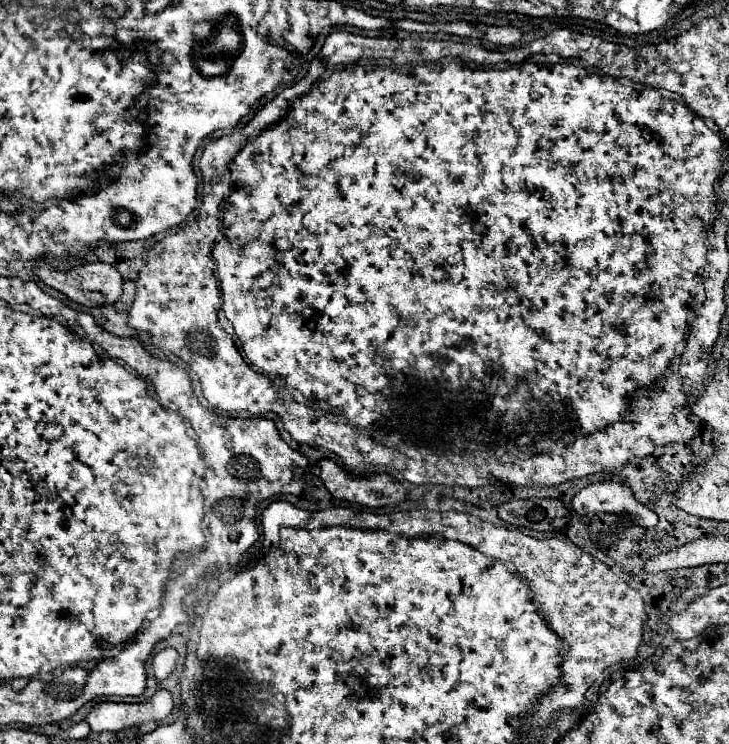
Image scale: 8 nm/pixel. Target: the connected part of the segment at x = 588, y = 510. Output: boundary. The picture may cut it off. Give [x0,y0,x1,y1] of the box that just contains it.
[573,481,657,529]

